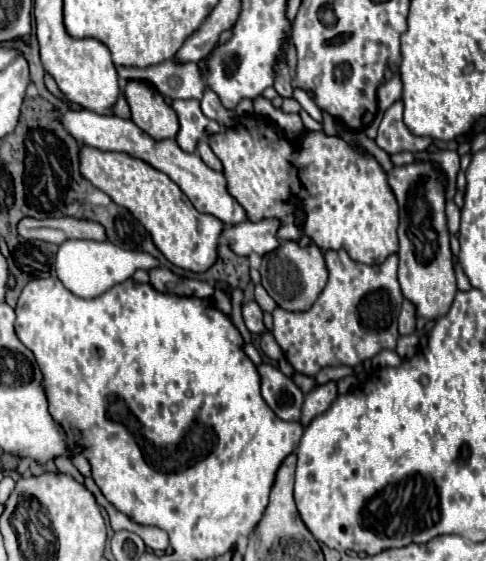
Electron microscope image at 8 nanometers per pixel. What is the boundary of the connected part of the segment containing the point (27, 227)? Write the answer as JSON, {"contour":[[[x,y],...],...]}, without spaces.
{"contour":[[[22,218],[16,226],[24,240],[42,240],[52,244],[62,244],[70,238],[106,240],[104,228],[98,222],[76,220],[76,218]]]}

